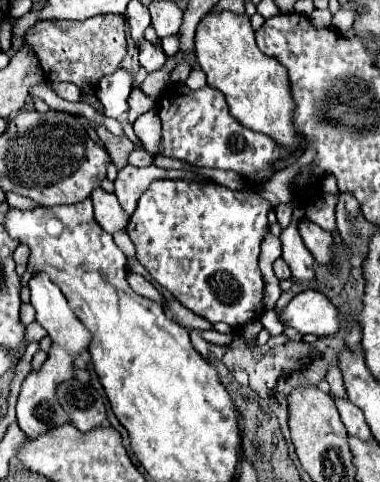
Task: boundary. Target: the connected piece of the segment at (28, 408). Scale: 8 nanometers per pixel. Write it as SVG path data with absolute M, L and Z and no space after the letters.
M47 274L33 276L29 280L29 288L31 288L31 304L37 310L37 322L53 338L53 348L49 352L47 362L43 364L43 368L39 372L31 372L23 380L23 386L21 386L21 392L17 398L17 424L29 438L37 438L39 434L47 432L49 428L69 422L69 416L65 414L65 410L61 408L61 404L55 398L55 386L63 380L73 378L73 360L81 350L85 350L89 346L91 332L81 324L81 320L69 308L61 290L47 278Z

